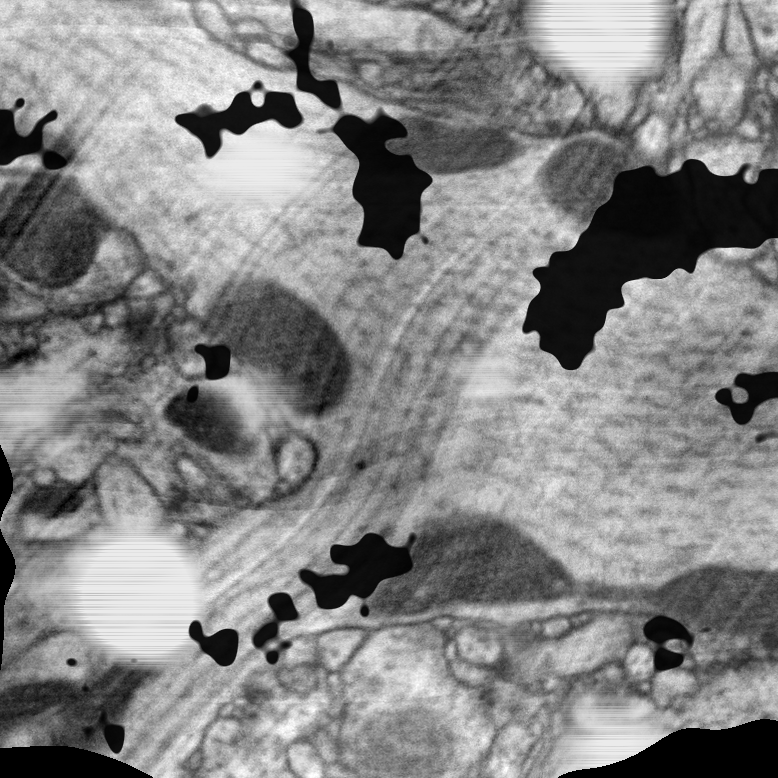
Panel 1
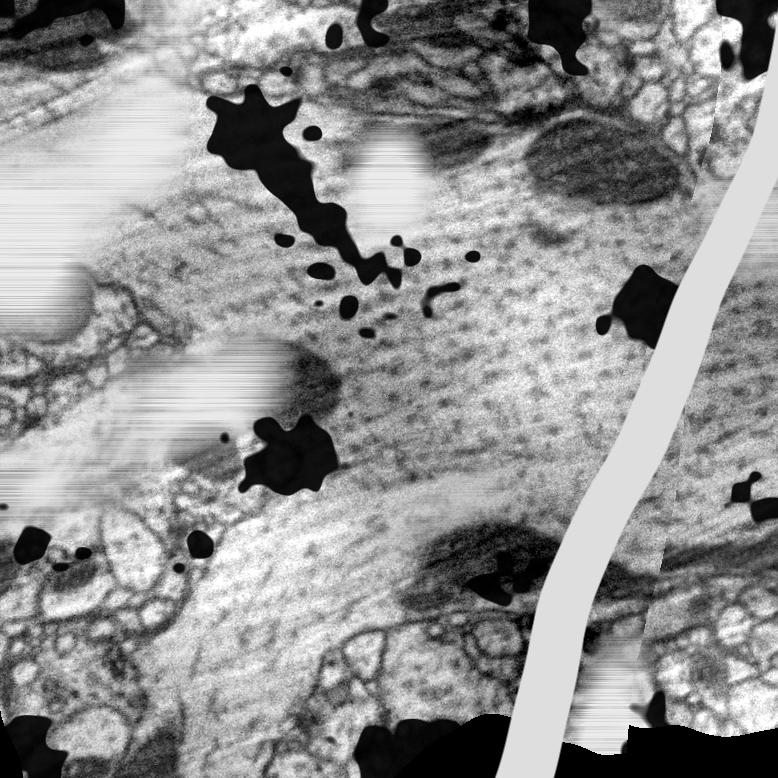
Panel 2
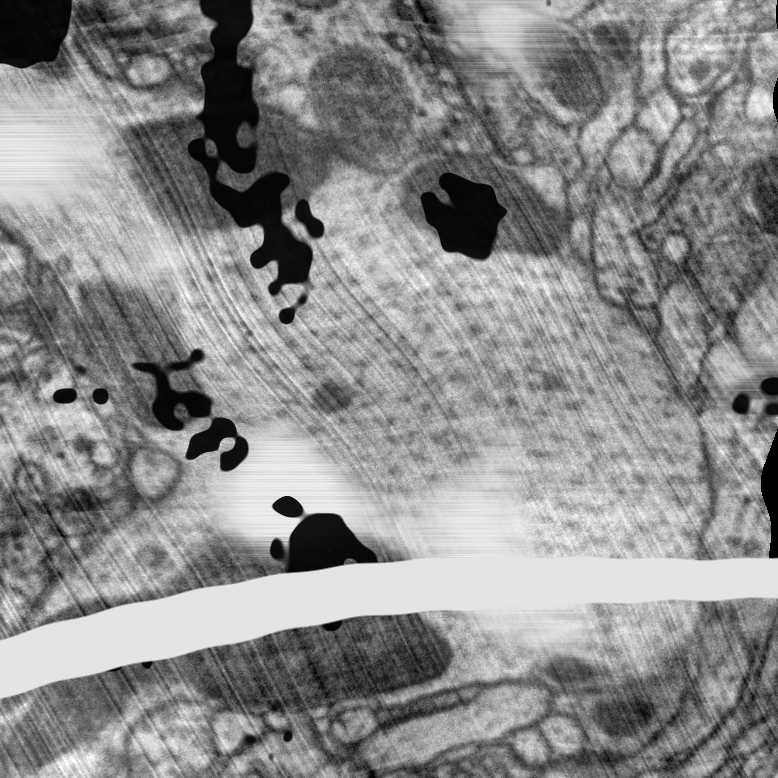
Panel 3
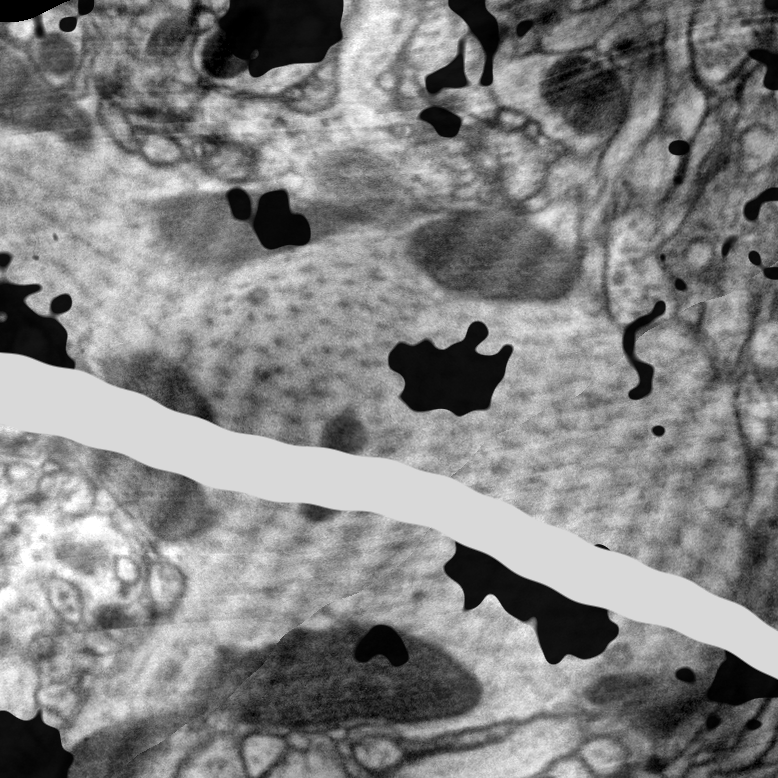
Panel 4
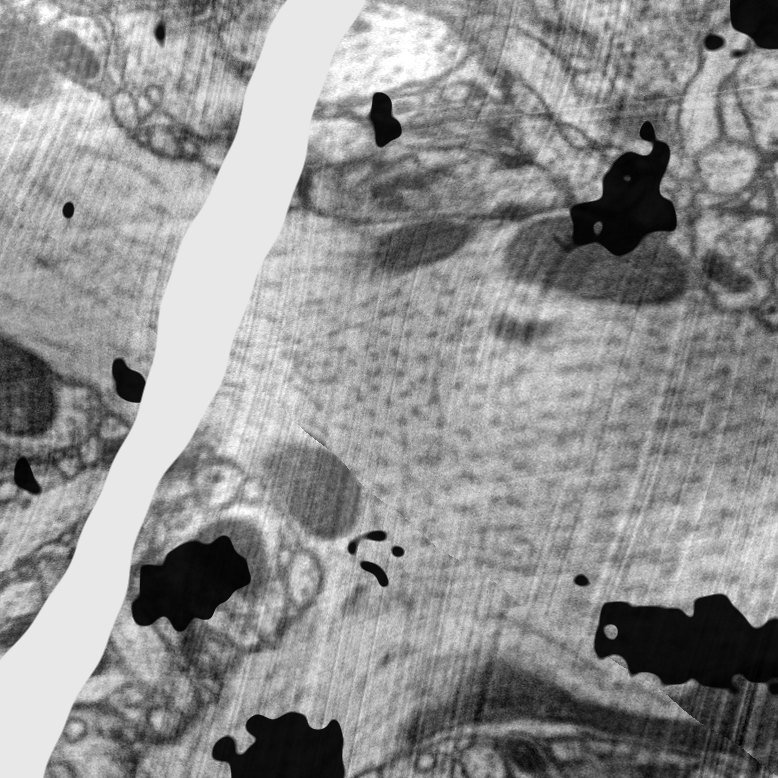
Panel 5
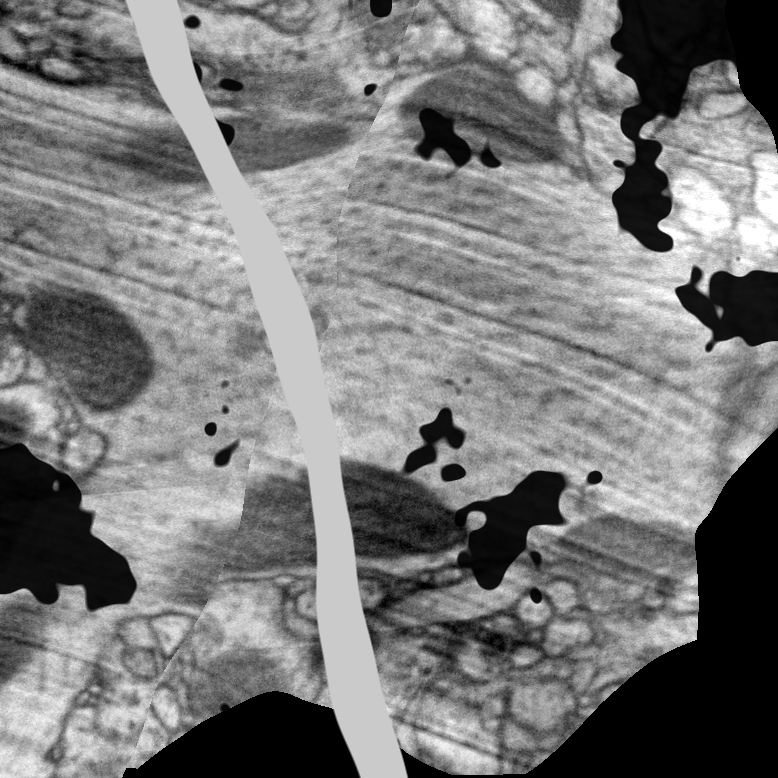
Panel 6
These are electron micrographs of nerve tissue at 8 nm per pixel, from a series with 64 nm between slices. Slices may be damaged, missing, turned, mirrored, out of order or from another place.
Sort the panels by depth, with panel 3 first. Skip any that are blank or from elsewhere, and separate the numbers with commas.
3, 4, 6, 1, 2, 5

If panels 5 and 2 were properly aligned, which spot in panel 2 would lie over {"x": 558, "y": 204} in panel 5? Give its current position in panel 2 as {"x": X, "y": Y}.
{"x": 569, "y": 104}

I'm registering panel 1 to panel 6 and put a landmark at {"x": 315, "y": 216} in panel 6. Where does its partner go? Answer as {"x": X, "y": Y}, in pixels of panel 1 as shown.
{"x": 479, "y": 235}

